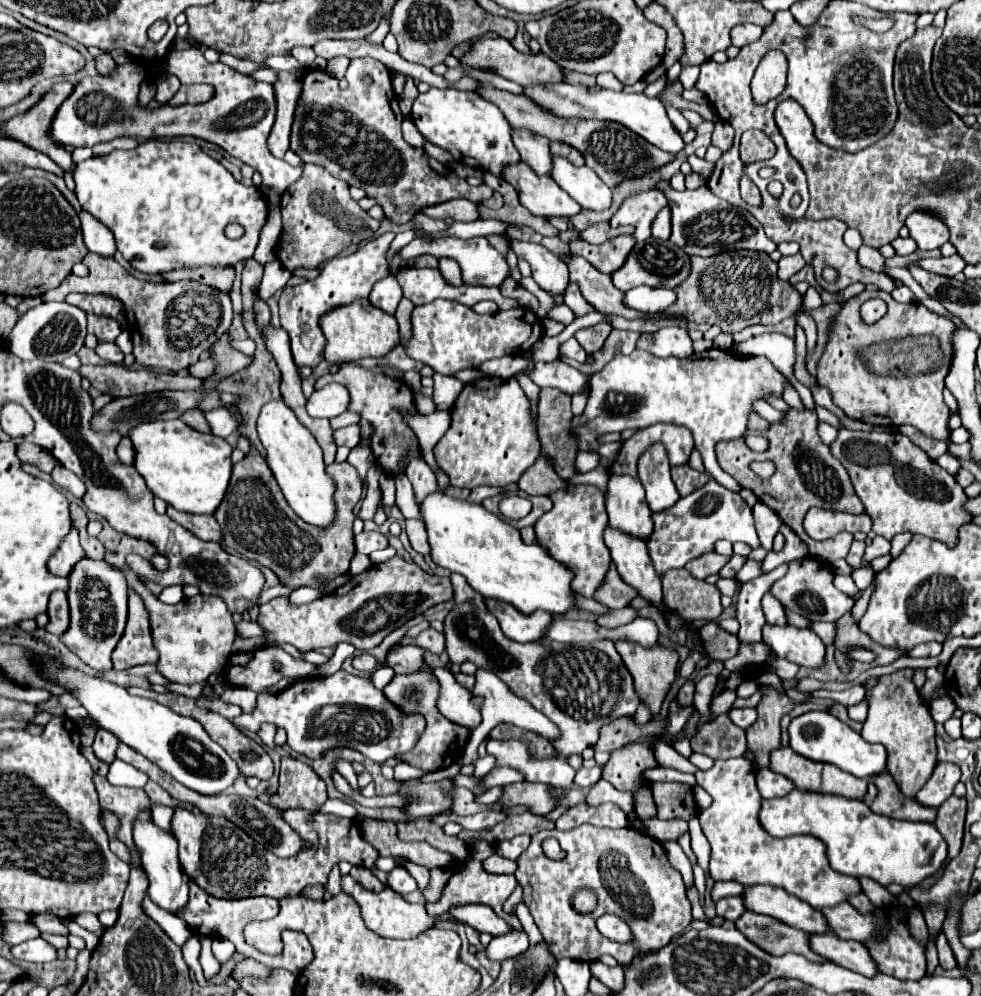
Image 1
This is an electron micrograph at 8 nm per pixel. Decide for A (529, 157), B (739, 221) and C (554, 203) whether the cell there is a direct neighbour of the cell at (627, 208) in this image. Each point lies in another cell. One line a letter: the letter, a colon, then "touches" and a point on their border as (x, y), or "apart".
A: apart
B: touches (661, 194)
C: apart

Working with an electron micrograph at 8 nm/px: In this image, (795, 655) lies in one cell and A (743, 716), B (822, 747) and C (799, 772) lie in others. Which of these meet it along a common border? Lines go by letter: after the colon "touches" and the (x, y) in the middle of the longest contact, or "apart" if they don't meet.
A: apart
B: apart
C: apart

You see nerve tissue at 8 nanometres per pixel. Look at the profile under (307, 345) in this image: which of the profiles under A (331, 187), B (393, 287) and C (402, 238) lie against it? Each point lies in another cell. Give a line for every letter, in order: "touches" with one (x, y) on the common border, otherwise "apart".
A: touches (333, 257)
B: touches (376, 282)
C: touches (389, 248)

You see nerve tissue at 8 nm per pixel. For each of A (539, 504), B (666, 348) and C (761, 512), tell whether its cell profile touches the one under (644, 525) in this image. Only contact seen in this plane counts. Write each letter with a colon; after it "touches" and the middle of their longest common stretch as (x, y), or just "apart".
A: apart
B: apart
C: apart

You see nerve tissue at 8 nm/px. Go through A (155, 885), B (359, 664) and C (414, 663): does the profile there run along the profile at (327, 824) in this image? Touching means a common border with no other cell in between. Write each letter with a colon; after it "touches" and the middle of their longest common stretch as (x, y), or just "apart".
A: touches (178, 856)
B: apart
C: apart

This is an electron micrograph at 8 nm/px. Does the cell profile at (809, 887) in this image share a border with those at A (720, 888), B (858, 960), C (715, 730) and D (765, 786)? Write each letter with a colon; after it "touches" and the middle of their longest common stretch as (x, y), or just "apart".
A: touches (731, 880)
B: apart
C: touches (729, 757)
D: touches (756, 784)

